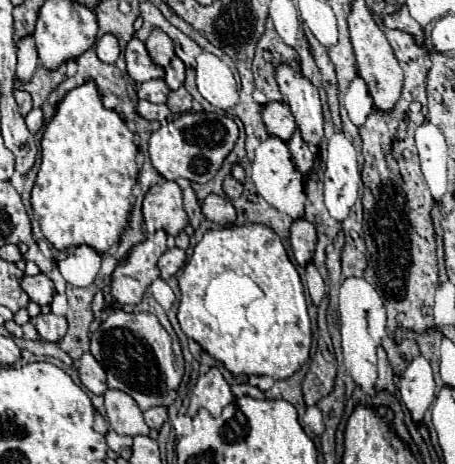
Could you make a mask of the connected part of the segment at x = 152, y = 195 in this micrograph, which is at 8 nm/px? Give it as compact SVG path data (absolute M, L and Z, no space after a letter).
M167 180L149 188L143 200L143 220L149 234L163 228L171 236L177 236L189 224L189 216L183 210L183 192L177 182Z

